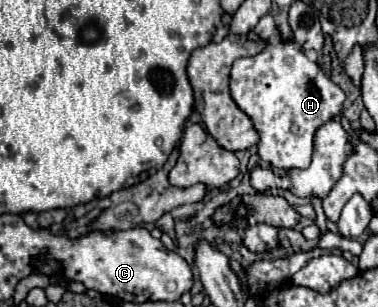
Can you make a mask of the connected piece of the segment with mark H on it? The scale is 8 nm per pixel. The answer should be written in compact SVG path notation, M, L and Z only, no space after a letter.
M279 39L277 43L267 43L267 47L255 57L237 59L231 69L229 87L231 97L235 99L239 109L243 109L253 119L253 125L259 131L261 141L257 145L257 153L265 163L277 169L305 169L313 153L313 133L317 131L317 127L339 115L345 101L345 93L323 73L323 69L319 69L317 63L311 63L297 45L283 39Z

